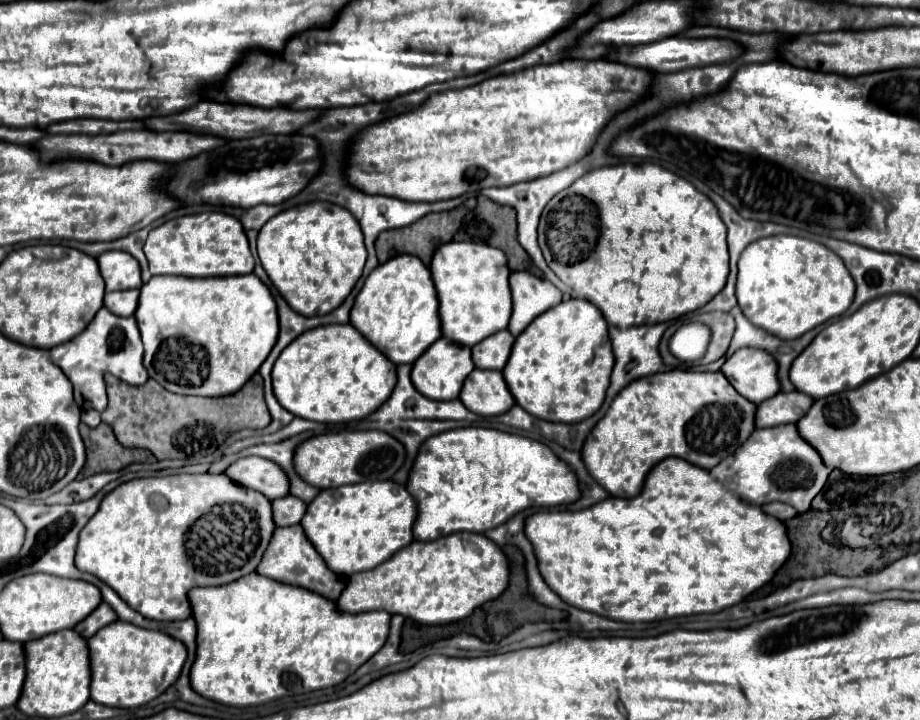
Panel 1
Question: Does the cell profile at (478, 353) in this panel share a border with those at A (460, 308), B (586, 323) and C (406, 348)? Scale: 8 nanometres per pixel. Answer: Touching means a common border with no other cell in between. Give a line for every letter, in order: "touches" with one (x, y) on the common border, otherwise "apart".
A: touches (488, 336)
B: touches (509, 355)
C: apart

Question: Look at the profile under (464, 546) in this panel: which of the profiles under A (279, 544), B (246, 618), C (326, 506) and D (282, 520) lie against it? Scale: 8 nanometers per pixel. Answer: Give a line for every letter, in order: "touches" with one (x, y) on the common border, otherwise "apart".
A: touches (343, 589)
B: touches (363, 611)
C: touches (383, 561)
D: apart

